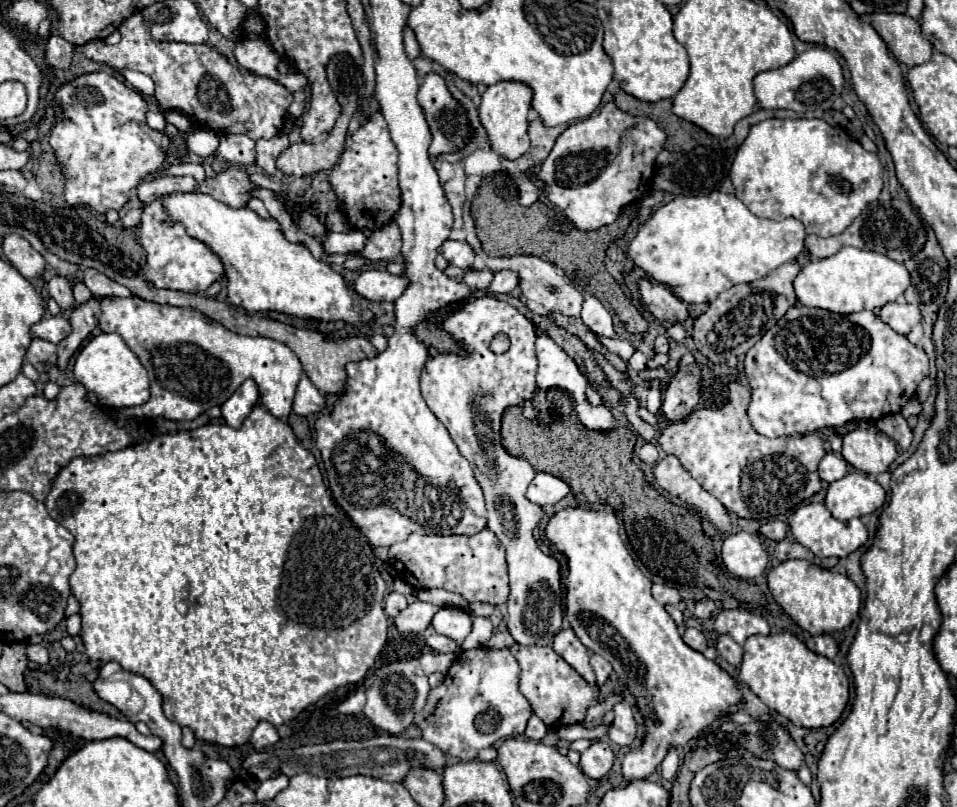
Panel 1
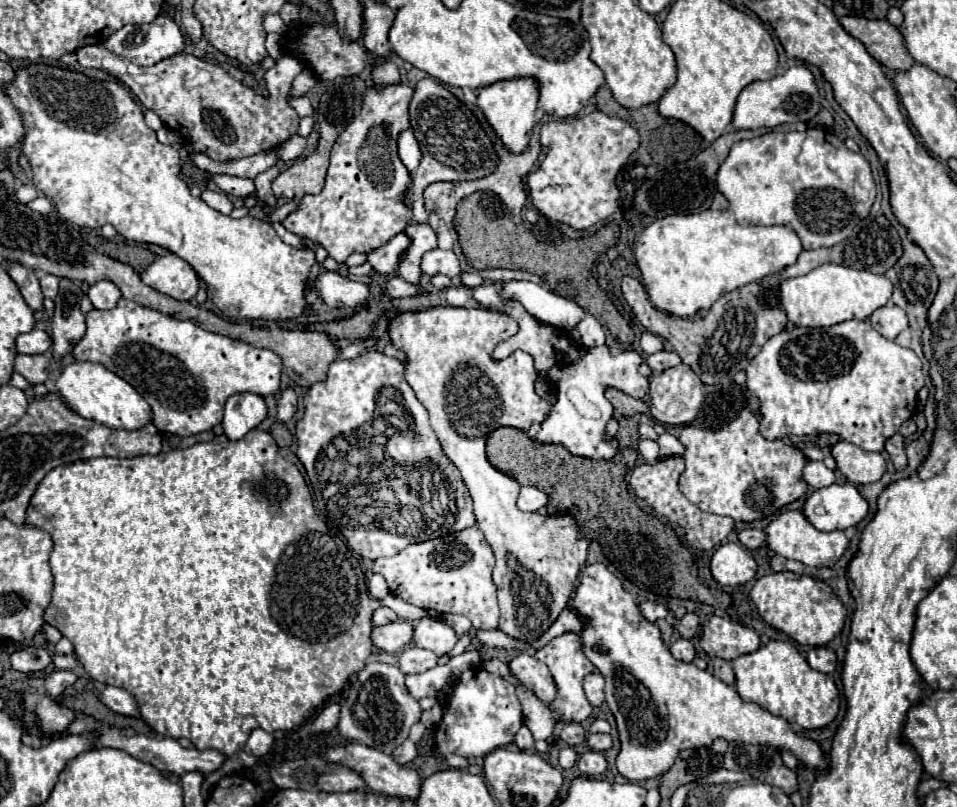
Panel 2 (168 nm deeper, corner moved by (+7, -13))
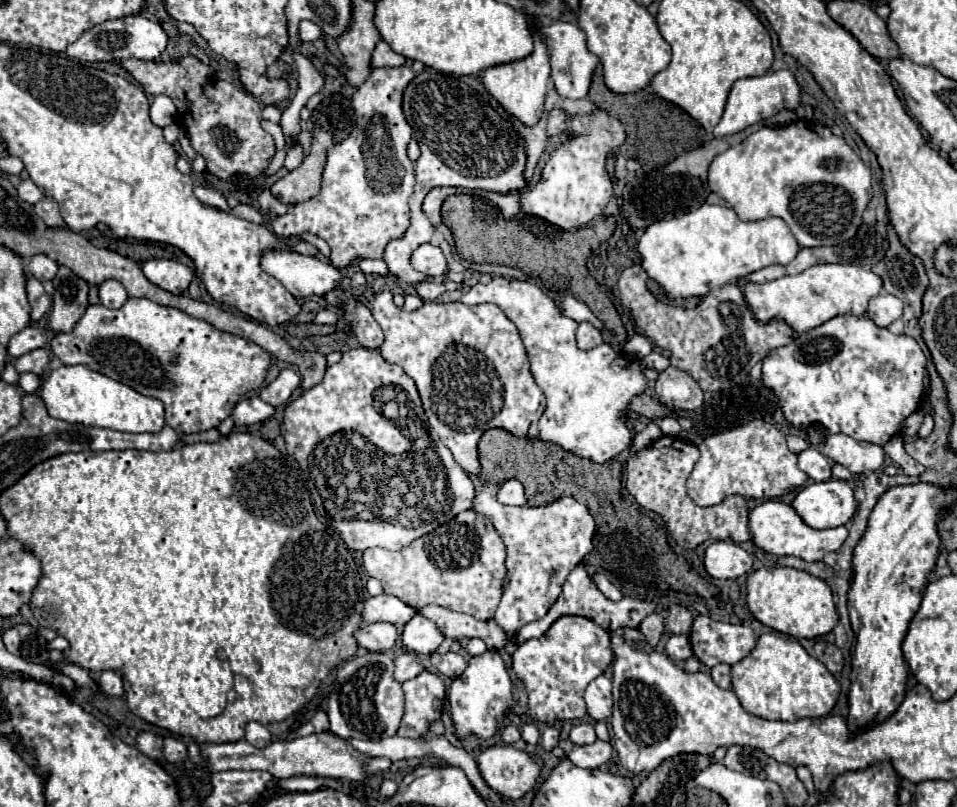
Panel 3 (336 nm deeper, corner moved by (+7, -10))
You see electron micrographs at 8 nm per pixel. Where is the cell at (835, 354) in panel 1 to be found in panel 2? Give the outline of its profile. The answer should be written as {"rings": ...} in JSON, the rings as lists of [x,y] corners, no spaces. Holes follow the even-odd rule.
{"rings":[[[857,319],[843,321],[827,329],[785,329],[761,347],[745,373],[747,389],[759,399],[759,433],[765,439],[775,441],[791,435],[835,433],[865,451],[883,451],[885,441],[915,413],[917,391],[923,387],[921,359],[911,349],[899,347],[895,341],[879,335],[869,321]]]}

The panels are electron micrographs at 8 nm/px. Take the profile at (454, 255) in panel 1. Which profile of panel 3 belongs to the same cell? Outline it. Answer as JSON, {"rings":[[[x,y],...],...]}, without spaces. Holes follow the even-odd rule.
{"rings":[[[421,244],[415,252],[413,252],[413,268],[427,274],[429,278],[437,278],[437,276],[443,276],[445,272],[445,256],[441,252],[441,248],[433,246],[433,244]]]}

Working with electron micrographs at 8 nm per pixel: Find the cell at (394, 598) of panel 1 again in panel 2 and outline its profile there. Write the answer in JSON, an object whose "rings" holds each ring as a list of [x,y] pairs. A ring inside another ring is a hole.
{"rings":[[[381,607],[381,609],[377,609],[373,613],[373,625],[387,625],[387,623],[397,621],[397,619],[399,619],[397,613],[391,611],[391,609],[387,609],[387,607]]]}

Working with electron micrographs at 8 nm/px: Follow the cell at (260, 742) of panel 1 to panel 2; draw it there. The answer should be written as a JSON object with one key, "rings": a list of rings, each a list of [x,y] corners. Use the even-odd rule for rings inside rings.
{"rings":[[[255,729],[251,733],[251,737],[247,739],[243,751],[249,753],[249,755],[255,755],[255,757],[263,757],[263,755],[269,753],[271,745],[273,745],[273,735],[263,731],[263,729]]]}

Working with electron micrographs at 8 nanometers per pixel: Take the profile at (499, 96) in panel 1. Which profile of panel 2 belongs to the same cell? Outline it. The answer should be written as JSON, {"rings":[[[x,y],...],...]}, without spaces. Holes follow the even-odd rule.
{"rings":[[[511,79],[511,81],[499,81],[499,83],[479,89],[477,109],[485,115],[487,123],[493,127],[495,135],[503,141],[503,145],[513,155],[519,155],[525,151],[525,147],[531,139],[537,101],[539,101],[539,89],[537,89],[535,79]]]}

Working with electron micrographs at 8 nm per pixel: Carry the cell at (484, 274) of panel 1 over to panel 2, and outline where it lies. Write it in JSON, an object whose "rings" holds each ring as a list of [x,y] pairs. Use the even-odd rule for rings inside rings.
{"rings":[[[497,283],[475,287],[473,297],[483,307],[511,315],[519,325],[519,337],[511,337],[507,339],[507,343],[497,345],[493,351],[493,359],[501,361],[509,357],[513,351],[521,349],[535,359],[535,369],[557,385],[557,403],[551,407],[551,413],[541,423],[541,431],[537,433],[535,439],[539,443],[559,443],[567,447],[573,455],[581,455],[589,459],[611,459],[617,453],[617,441],[603,439],[605,423],[611,419],[611,413],[613,413],[611,403],[605,397],[605,387],[615,387],[631,397],[643,399],[649,391],[649,379],[639,375],[639,365],[643,363],[641,355],[637,351],[623,351],[615,357],[609,353],[605,345],[581,349],[571,337],[567,339],[563,331],[553,329],[551,325],[539,323],[517,301],[505,301],[499,295]],[[567,355],[569,355],[567,365],[563,365]]]}

